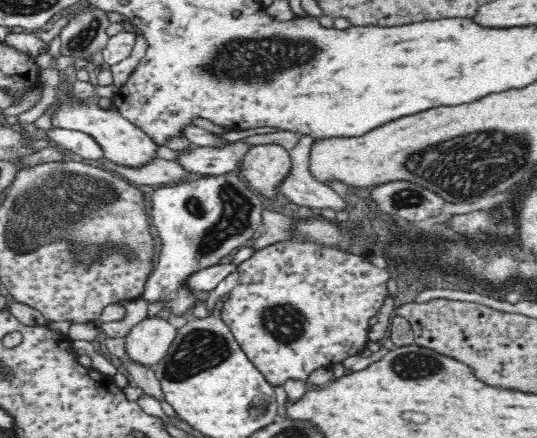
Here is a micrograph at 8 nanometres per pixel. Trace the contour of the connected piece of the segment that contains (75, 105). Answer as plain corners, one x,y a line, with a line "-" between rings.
64,75
56,89
53,104
57,109
51,113
51,127
82,131
93,137
93,140
101,146
104,157
119,166
142,167
145,163
156,159
158,145
143,130
125,119
117,110
99,108
99,105
88,104
86,101
75,97
69,77

